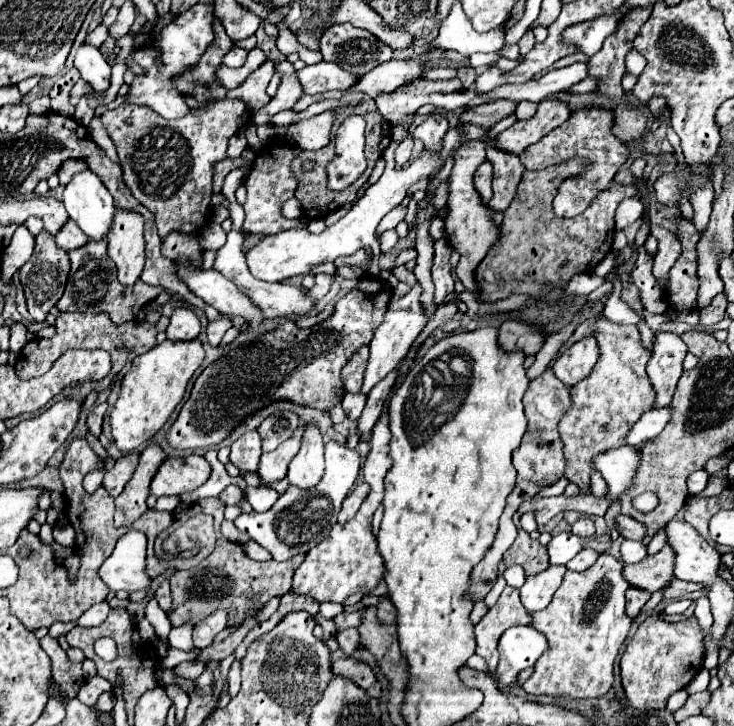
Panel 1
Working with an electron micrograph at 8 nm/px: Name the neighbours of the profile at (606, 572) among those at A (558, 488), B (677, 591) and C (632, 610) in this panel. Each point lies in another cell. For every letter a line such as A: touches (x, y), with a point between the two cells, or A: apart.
A: apart
B: apart
C: touches (625, 605)

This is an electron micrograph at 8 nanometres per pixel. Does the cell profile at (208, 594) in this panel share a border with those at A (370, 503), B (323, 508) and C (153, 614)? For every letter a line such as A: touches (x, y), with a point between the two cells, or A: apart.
A: touches (295, 570)
B: touches (289, 558)
C: touches (168, 619)

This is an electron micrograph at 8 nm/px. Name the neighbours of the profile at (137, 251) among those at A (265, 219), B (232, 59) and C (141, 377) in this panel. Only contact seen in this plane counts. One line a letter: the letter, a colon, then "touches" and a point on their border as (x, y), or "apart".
A: apart
B: apart
C: apart

